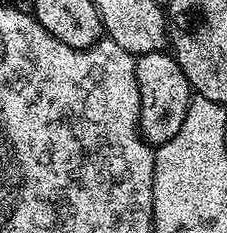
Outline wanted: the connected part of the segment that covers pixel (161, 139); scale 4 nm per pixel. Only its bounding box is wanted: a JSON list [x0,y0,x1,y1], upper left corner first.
[136,51,194,147]

